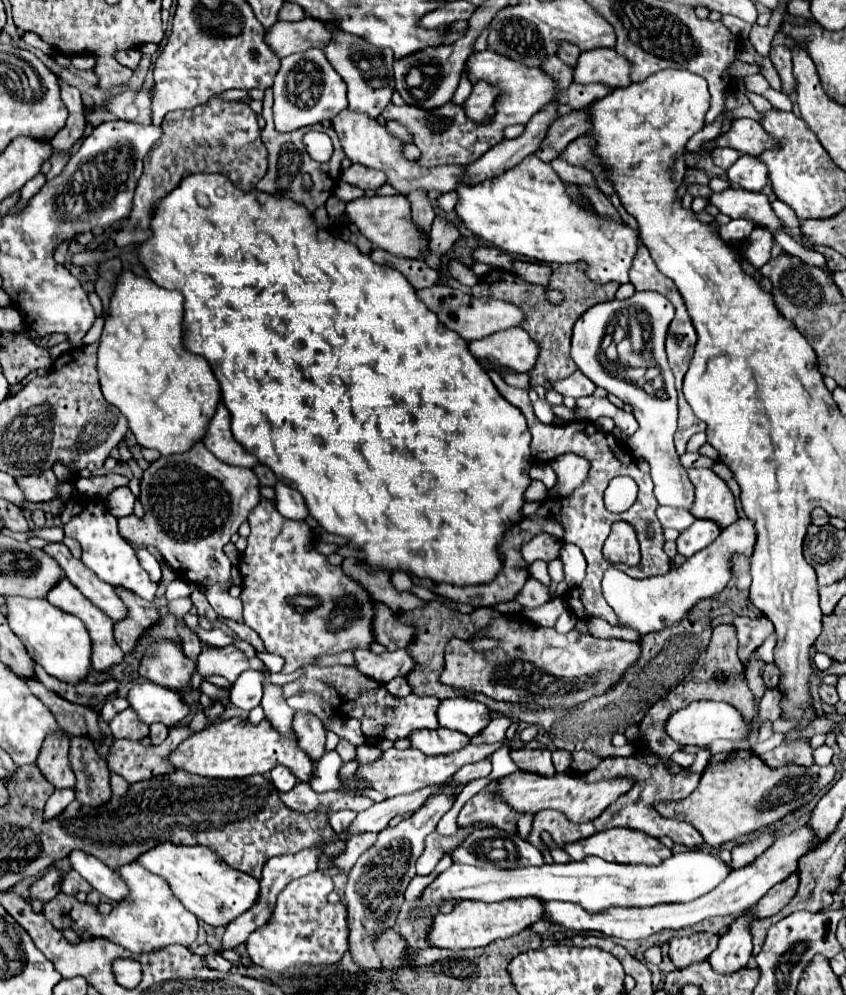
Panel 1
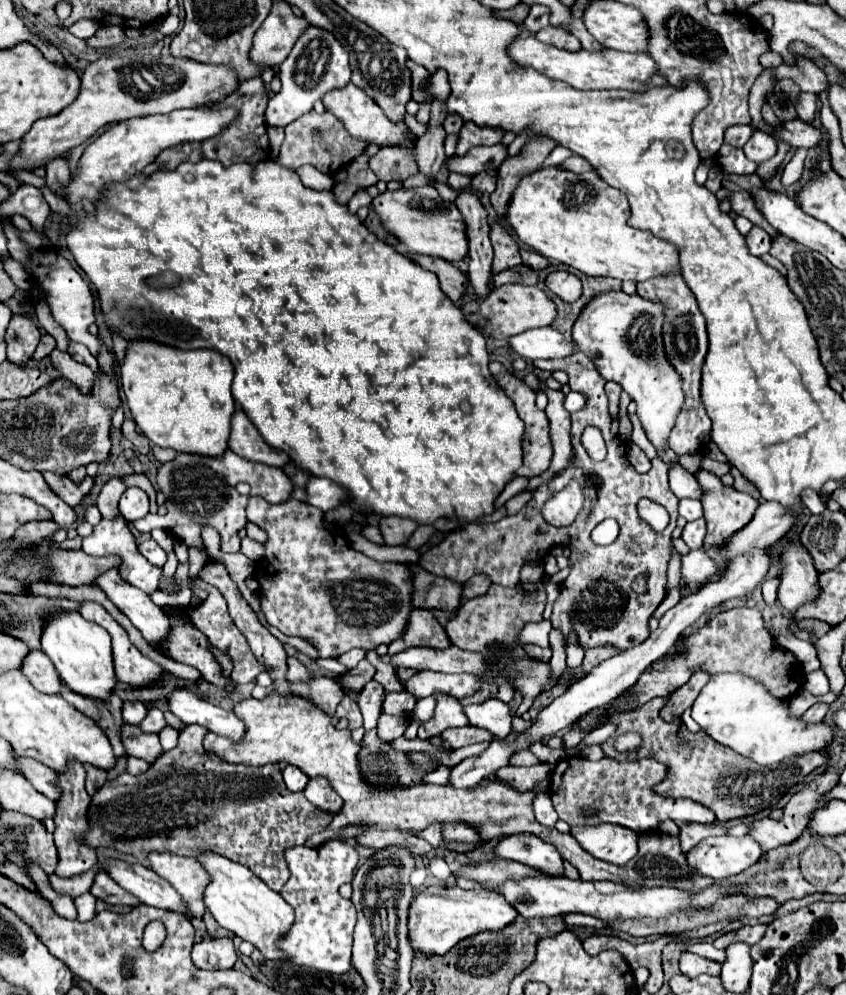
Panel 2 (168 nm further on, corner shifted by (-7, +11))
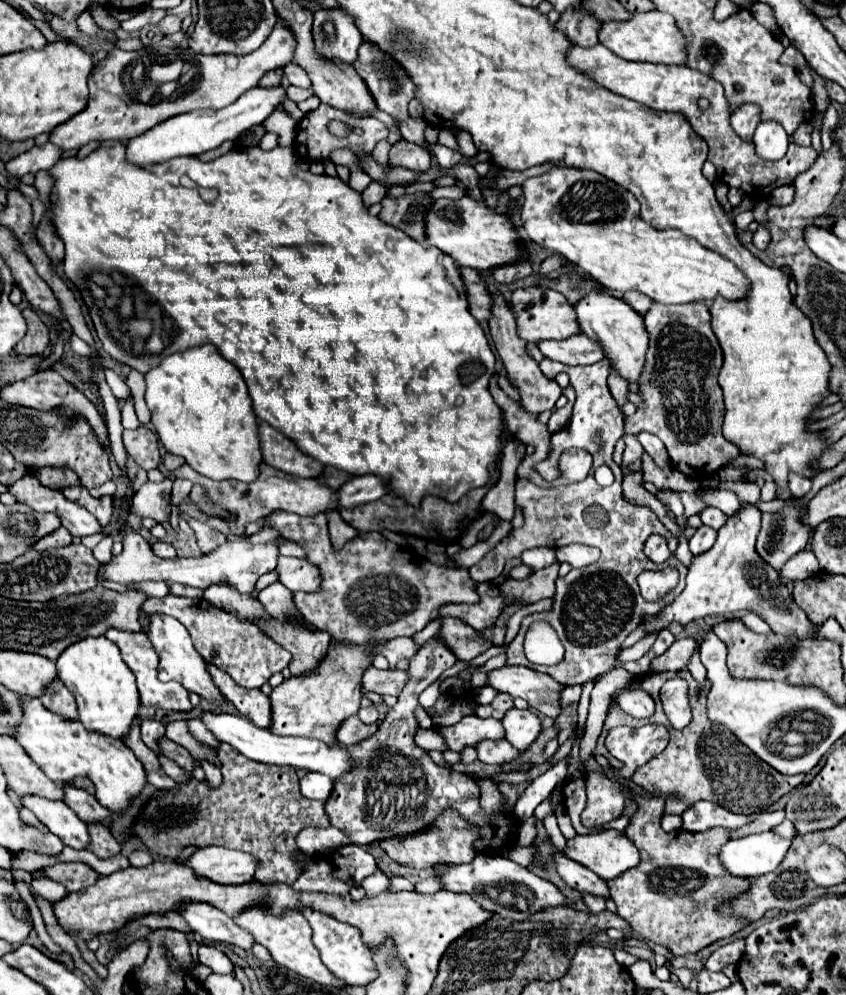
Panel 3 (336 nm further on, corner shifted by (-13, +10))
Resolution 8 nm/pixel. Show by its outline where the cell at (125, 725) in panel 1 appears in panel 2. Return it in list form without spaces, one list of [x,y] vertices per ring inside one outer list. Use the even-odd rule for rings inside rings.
[[[156,706],[148,708],[146,720],[142,720],[140,728],[142,728],[142,730],[146,730],[146,732],[156,732],[156,734],[158,734],[158,732],[160,732],[164,726],[166,726],[166,720],[164,720],[162,710],[158,710]]]

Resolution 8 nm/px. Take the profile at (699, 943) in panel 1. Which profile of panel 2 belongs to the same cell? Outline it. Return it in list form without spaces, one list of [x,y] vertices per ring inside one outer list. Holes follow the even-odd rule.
[[[684,952],[682,958],[680,958],[680,972],[688,978],[696,978],[700,974],[708,974],[708,976],[720,976],[720,964],[718,962],[712,962],[712,960],[706,960],[706,958],[700,958],[696,954],[690,954],[690,952]]]

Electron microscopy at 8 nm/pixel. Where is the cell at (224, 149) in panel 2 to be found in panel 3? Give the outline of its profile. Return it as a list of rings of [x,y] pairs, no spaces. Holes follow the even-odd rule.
[[[272,69],[270,73],[266,73],[262,79],[260,79],[260,87],[278,87],[282,81],[282,69]]]

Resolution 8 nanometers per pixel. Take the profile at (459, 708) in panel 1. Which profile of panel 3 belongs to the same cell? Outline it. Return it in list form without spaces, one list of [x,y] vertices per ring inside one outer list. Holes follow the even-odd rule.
[[[512,707],[504,717],[502,717],[502,727],[504,727],[504,737],[518,749],[524,751],[528,749],[536,737],[540,735],[540,719],[528,711],[528,709],[516,709]]]

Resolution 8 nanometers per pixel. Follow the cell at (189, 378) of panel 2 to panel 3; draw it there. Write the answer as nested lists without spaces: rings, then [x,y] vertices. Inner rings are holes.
[[[204,345],[200,347],[200,351],[182,351],[164,357],[164,361],[156,369],[150,369],[144,375],[144,381],[146,381],[144,399],[152,413],[150,423],[168,453],[184,457],[194,471],[214,481],[234,479],[250,483],[258,477],[258,465],[262,461],[262,455],[260,441],[256,435],[258,419],[252,411],[248,387],[240,371],[230,361],[220,357],[220,351],[216,351],[214,345]]]

